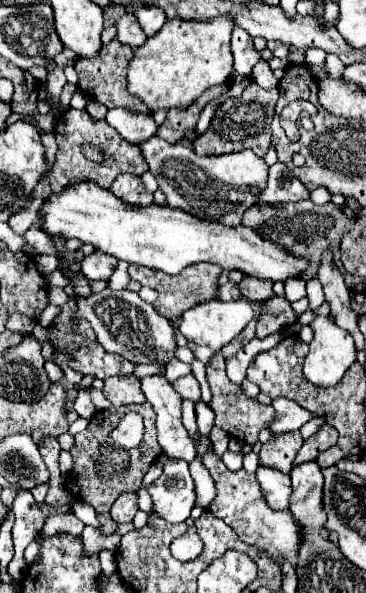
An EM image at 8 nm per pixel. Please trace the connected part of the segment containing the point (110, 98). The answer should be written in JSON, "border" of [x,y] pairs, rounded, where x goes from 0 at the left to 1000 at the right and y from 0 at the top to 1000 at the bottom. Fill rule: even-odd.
{"border":[[[309,64],[298,74],[281,78],[276,91],[265,98],[216,98],[205,108],[205,118],[216,125],[216,148],[254,169],[287,175],[292,182],[342,182],[358,189],[407,189],[402,179],[358,162],[347,155],[347,105],[363,98],[363,84],[347,74],[331,74],[320,64]]]}

